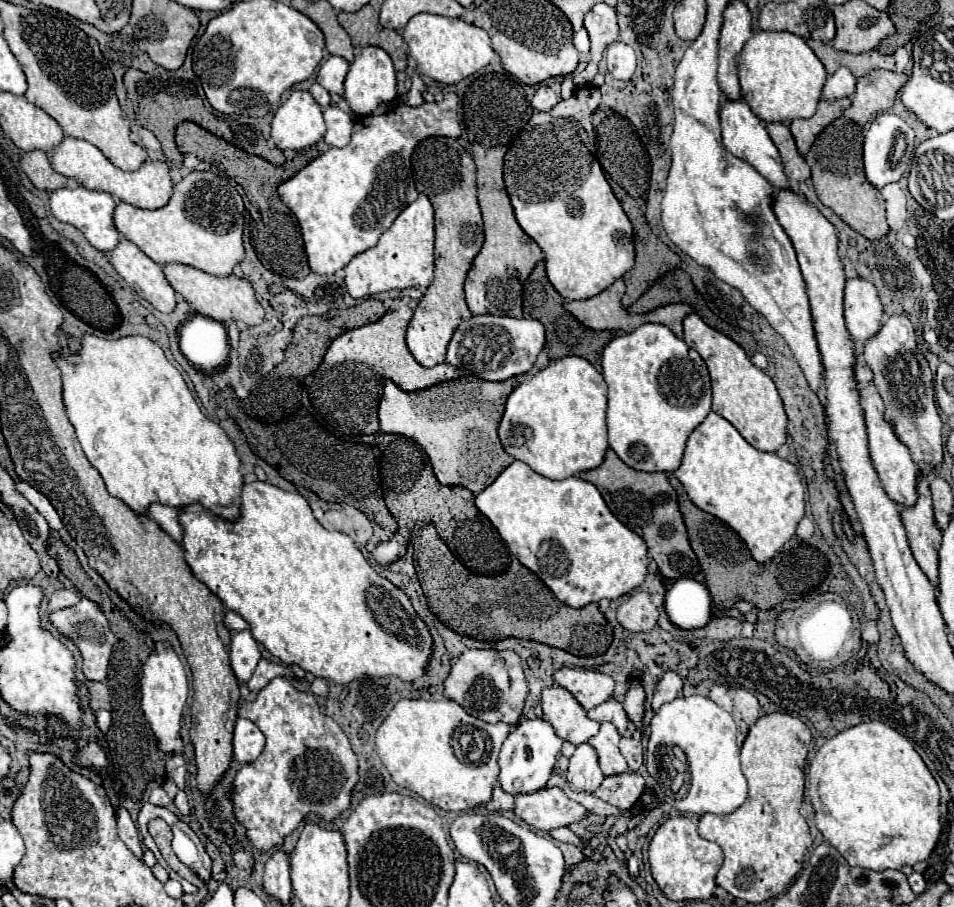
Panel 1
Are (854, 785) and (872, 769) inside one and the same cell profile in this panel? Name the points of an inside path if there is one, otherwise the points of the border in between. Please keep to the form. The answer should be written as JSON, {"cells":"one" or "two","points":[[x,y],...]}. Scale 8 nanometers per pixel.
{"cells":"one","points":[[872,779]]}

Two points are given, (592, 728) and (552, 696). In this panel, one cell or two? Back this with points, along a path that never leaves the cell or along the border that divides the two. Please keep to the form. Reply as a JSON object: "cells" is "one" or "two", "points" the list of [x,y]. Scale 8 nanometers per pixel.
{"cells":"one","points":[[569,713]]}

